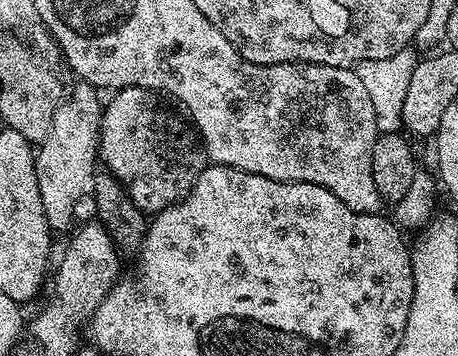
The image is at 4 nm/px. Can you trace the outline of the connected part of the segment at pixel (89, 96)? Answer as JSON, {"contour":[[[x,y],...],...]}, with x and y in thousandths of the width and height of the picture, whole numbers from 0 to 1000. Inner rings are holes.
{"contour":[[[175,228],[164,239],[168,244],[146,258],[140,287],[127,295],[118,317],[111,379],[100,382],[79,424],[83,542],[92,542],[100,621],[122,654],[146,652],[159,635],[166,579],[210,531],[205,497],[214,478],[223,278],[210,270],[216,267],[212,247],[194,233]]]}

